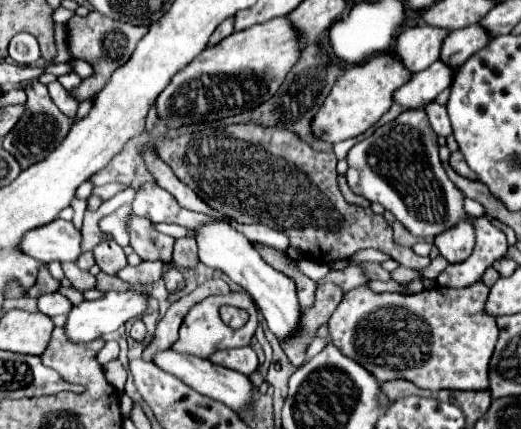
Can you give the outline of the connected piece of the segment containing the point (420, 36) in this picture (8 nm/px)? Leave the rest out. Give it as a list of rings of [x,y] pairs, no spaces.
[[[417,25],[403,29],[397,37],[395,49],[391,51],[405,69],[413,75],[423,69],[427,69],[431,63],[439,59],[439,49],[447,33],[441,33],[441,29],[433,29],[429,25]]]

